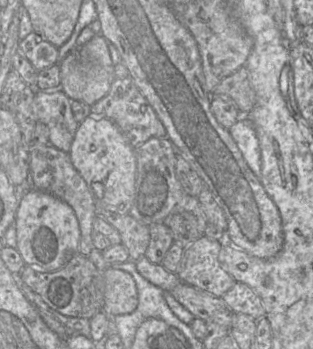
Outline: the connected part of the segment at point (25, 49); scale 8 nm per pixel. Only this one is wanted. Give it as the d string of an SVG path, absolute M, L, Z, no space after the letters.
M34 31L19 41L18 50L30 61L36 71L58 64L58 48Z

